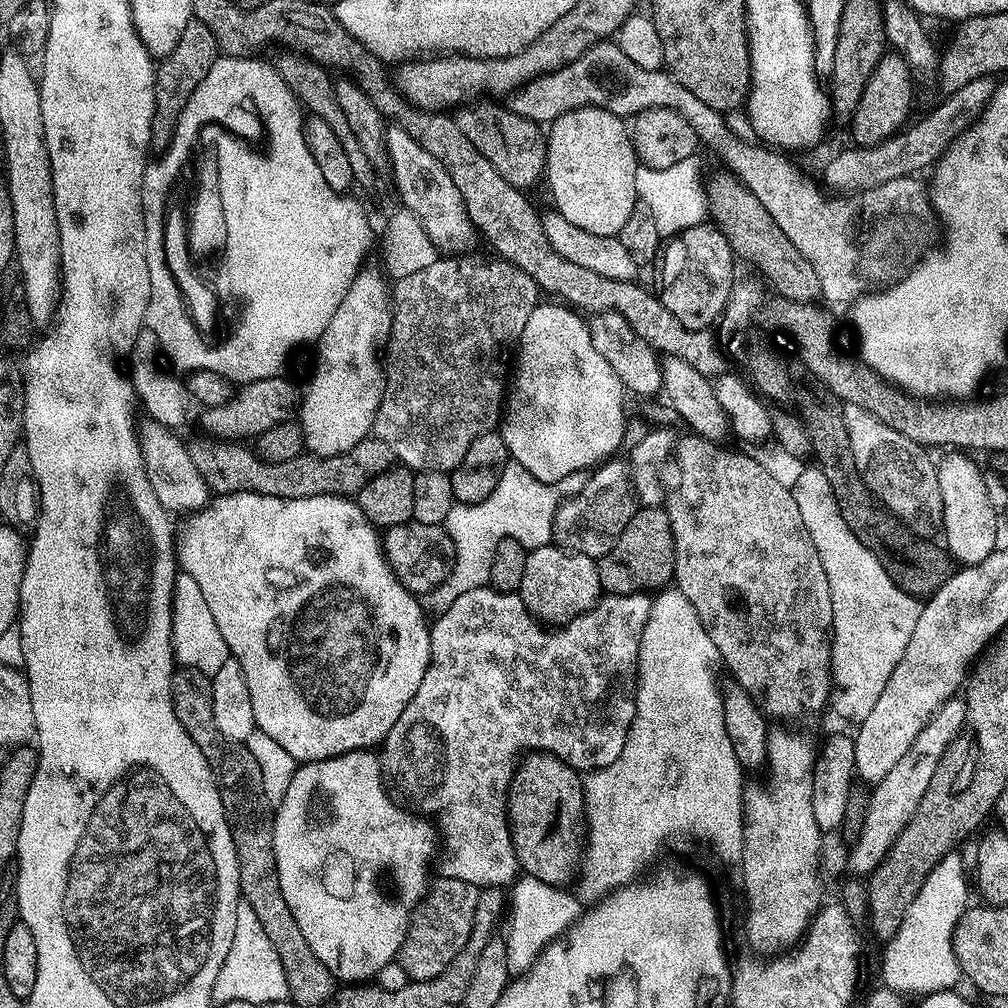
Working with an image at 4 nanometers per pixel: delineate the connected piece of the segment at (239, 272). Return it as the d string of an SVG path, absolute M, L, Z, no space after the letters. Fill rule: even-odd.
M221 55L214 62L214 66L210 66L210 74L206 74L206 78L202 78L200 83L201 91L219 91L222 86L220 80L237 80L234 90L246 92L247 99L256 109L259 123L272 128L272 156L262 162L262 167L269 175L262 176L259 172L252 179L254 184L260 186L260 192L264 192L262 198L251 198L252 240L244 240L244 248L240 248L240 240L236 240L236 248L232 248L232 252L222 252L222 256L232 256L232 277L228 288L244 303L244 313L240 316L236 333L221 348L207 348L204 345L205 337L189 316L178 282L167 265L166 250L163 249L165 215L170 208L168 191L171 190L172 183L179 178L180 171L190 162L182 160L180 143L185 135L179 125L176 127L174 139L163 153L164 158L158 161L155 159L144 169L144 185L140 187L146 230L146 267L150 270L150 302L146 302L145 328L154 330L160 343L160 351L166 357L167 363L169 360L173 364L168 363L173 369L184 368L185 373L197 370L213 372L240 386L281 375L285 371L283 368L288 355L299 344L311 345L319 340L330 318L334 318L334 310L338 310L342 298L346 298L346 290L350 290L356 276L361 275L360 263L372 244L372 228L368 225L368 216L364 213L363 206L354 197L348 196L352 194L341 194L331 188L326 178L322 178L322 170L312 156L305 154L299 147L292 148L292 136L288 133L288 116L284 113L288 108L288 100L290 101L288 87L271 63L260 68L260 62L259 59L247 56Z

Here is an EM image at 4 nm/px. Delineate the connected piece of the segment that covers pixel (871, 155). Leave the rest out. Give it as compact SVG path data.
M991 77L975 79L961 89L949 93L944 102L916 124L911 123L882 143L874 147L848 147L848 150L842 151L827 164L824 170L827 184L838 192L853 192L870 189L892 179L913 177L920 173L918 171L926 167L929 169L935 165L949 144L984 112L995 85Z

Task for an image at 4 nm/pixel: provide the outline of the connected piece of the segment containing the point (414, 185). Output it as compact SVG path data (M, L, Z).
M395 126L386 132L388 138L387 159L392 160L392 176L396 182L396 190L400 194L399 202L417 216L421 228L430 238L430 242L441 253L464 254L468 248L468 232L470 225L468 216L464 212L464 199L458 194L458 186L454 186L454 178L450 178L448 171L434 158L434 154L426 154L406 130Z

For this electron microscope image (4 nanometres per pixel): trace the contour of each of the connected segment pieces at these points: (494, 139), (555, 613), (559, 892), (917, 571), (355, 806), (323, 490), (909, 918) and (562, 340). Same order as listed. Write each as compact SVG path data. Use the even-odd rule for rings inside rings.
M484 102L476 104L477 108L461 107L455 113L454 119L458 122L458 130L482 150L482 154L510 182L521 190L529 190L536 183L541 183L545 175L547 162L546 132L541 125L535 124L530 118L522 118L522 114L505 110L501 116L488 116L488 108ZM461 111L461 112L460 112ZM460 112L460 113L458 113Z
M555 543L533 548L526 558L522 586L518 593L529 612L544 626L563 626L582 612L589 612L602 595L598 563Z
M533 876L519 877L512 890L508 912L510 922L508 933L504 936L507 942L507 966L511 973L522 974L531 968L533 961L543 952L545 945L561 937L579 919L582 905L575 893L542 882L541 879Z
M831 394L819 395L802 397L798 415L808 435L811 455L816 455L815 463L830 482L830 490L833 491L838 510L850 532L862 542L866 550L877 556L886 574L901 591L917 598L934 595L939 588L946 586L952 576L953 561L943 547L928 549L924 545L927 543L913 538L907 528L878 506L871 490L862 482L862 474L858 474L858 465L854 463L854 449L850 446L850 434L846 430L845 405Z
M375 751L347 752L329 760L309 760L297 767L290 779L285 797L274 808L274 854L278 866L278 882L282 886L282 898L286 898L286 906L290 906L290 914L294 914L294 922L298 922L298 930L306 937L306 943L333 976L340 982L368 982L382 970L382 966L393 963L400 955L400 947L408 929L408 920L416 905L424 899L430 884L428 863L432 860L432 851L438 848L438 832L430 828L420 819L411 816L396 800L389 795L380 771L380 758Z
M203 438L188 444L190 458L194 458L194 466L198 466L198 474L216 494L230 492L253 492L274 498L306 498L307 496L355 497L356 493L366 486L378 474L393 467L394 457L386 442L369 438L358 442L350 451L337 456L321 456L301 454L298 458L290 458L290 462L268 464L256 455L251 447L240 442L229 442L215 438Z
M960 854L942 858L942 862L938 862L938 866L934 866L934 870L930 870L922 890L918 890L918 898L914 898L914 902L910 902L910 910L906 910L906 914L902 918L902 926L898 926L892 939L883 945L884 957L880 960L880 976L884 979L881 980L883 987L893 988L895 992L901 994L909 994L908 992L927 994L955 989L956 983L962 980L962 973L958 958L952 949L952 939L954 930L969 904L968 880L964 877L963 858L960 857Z
M537 303L514 349L514 371L498 431L515 463L544 484L560 484L567 476L583 473L583 468L599 465L624 444L626 389L618 374L610 370L610 362L594 350L585 317L563 303L548 303L552 304Z

